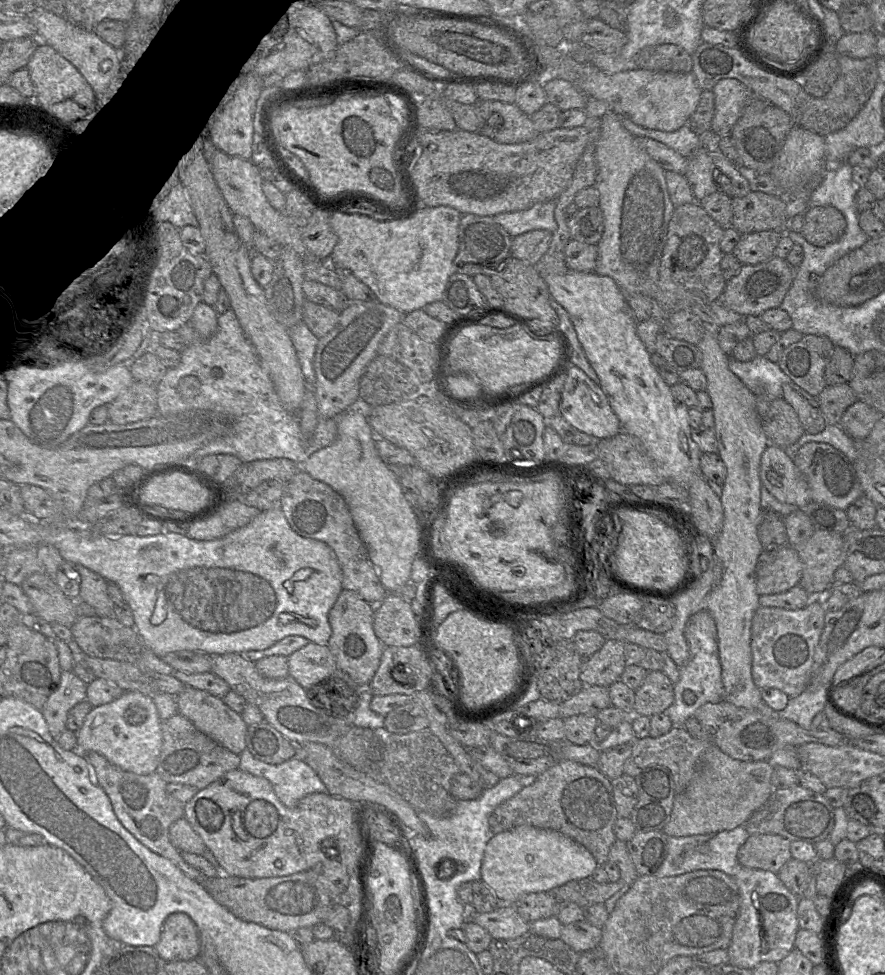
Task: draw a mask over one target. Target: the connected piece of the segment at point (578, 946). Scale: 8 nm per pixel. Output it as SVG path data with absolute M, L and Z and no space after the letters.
M586 920L563 925L560 939L577 953L599 948L602 929Z

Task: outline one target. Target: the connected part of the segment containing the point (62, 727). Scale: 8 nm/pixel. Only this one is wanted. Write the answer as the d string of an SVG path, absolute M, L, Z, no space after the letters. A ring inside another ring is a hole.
M73 671L61 672L58 688L48 697L42 711L51 735L58 737L67 729L69 711L87 698L87 684Z

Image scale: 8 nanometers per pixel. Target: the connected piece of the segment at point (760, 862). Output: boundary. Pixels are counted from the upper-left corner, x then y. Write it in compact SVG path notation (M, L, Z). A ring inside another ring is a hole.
M776 834L749 835L737 852L738 862L744 867L777 873L792 858L790 842Z

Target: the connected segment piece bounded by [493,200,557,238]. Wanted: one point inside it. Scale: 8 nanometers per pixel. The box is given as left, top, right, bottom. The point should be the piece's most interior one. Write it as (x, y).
(540, 216)

